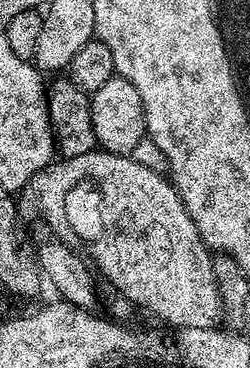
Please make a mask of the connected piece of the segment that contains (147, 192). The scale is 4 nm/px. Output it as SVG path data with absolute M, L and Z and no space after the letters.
M96 148L94 150L90 150L89 152L85 152L81 156L63 158L62 160L56 160L52 162L51 165L46 166L45 169L43 169L41 172L37 172L27 181L25 187L25 194L28 194L28 196L31 197L31 202L33 205L35 205L36 212L39 213L41 217L43 217L44 224L52 230L48 231L50 231L50 233L54 235L54 237L58 239L58 241L64 242L72 248L80 248L79 246L84 246L84 248L87 249L89 253L91 253L91 258L89 257L90 265L94 267L96 271L98 271L97 269L99 269L100 272L103 273L105 277L107 277L108 284L111 285L117 293L124 294L124 296L127 297L133 305L140 306L140 308L143 310L148 310L148 312L151 313L153 317L160 318L161 321L168 322L169 325L175 326L174 328L178 328L179 330L184 330L185 328L215 328L220 325L219 318L222 319L224 317L224 312L223 305L221 304L221 296L219 295L219 286L215 282L215 277L213 276L212 251L208 250L206 244L201 240L201 236L197 232L197 224L193 224L193 220L189 216L189 212L185 208L185 204L181 200L181 196L178 192L175 191L174 186L171 185L170 181L168 181L168 179L164 177L164 175L153 172L153 168L144 168L143 165L137 164L137 160L133 160L128 155L111 154L107 150L101 150Z

